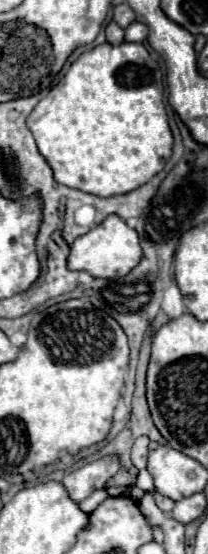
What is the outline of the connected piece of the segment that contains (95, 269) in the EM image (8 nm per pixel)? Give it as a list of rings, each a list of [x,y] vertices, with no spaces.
[[[117,214],[107,216],[99,226],[91,228],[87,234],[79,236],[73,244],[71,244],[71,252],[67,258],[67,268],[69,270],[83,270],[89,272],[95,278],[107,278],[107,280],[119,280],[123,276],[127,276],[141,258],[141,250],[139,250],[139,238],[137,232],[133,228],[129,228],[123,218],[119,218]]]

